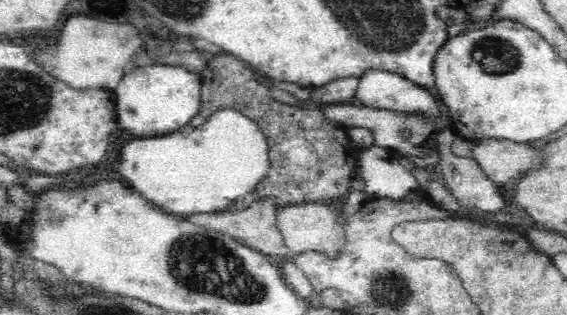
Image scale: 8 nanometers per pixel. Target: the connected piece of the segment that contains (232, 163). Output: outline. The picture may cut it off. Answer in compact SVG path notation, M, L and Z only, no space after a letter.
M220 110L220 112L214 112L202 126L198 126L192 134L184 136L180 132L172 132L168 136L160 136L160 138L144 138L144 140L132 140L128 142L122 152L120 152L120 166L118 172L120 179L130 188L139 194L142 198L149 200L156 208L161 212L169 213L177 217L191 216L201 213L218 213L226 210L226 208L235 203L236 199L244 198L249 193L255 190L258 184L265 178L269 171L269 146L267 145L266 136L262 130L260 130L257 122L248 118L245 114L238 112L237 110Z

